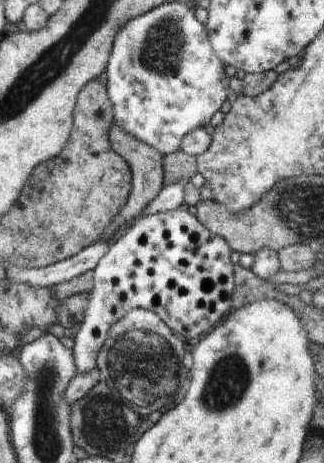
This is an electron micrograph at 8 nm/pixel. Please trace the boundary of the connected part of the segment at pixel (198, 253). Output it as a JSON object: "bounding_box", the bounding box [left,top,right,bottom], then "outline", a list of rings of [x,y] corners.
{"bounding_box":[73,211,234,373],"outline":[[[162,211],[140,217],[118,241],[110,245],[106,255],[98,261],[92,273],[92,289],[84,319],[74,339],[73,356],[77,373],[95,373],[98,353],[106,341],[110,326],[128,315],[132,309],[153,311],[166,323],[168,329],[186,343],[189,339],[210,333],[225,315],[233,310],[234,265],[230,261],[232,249],[224,237],[208,231],[198,218],[188,211]]]}

